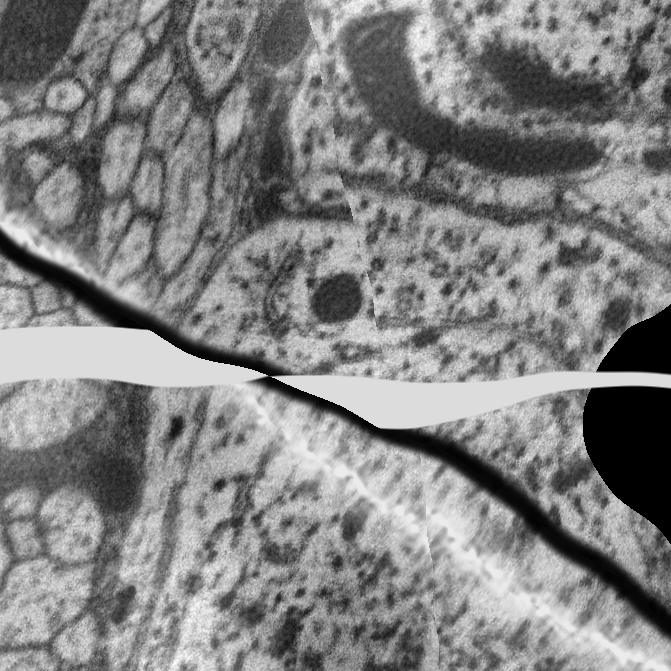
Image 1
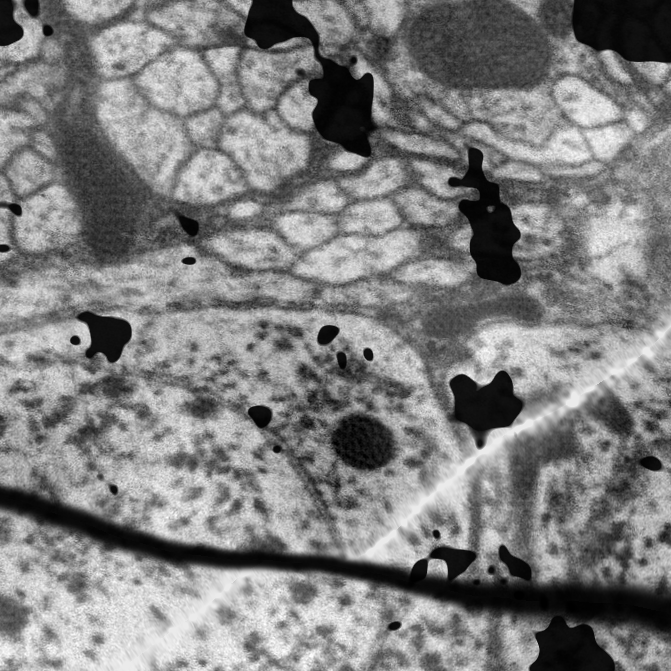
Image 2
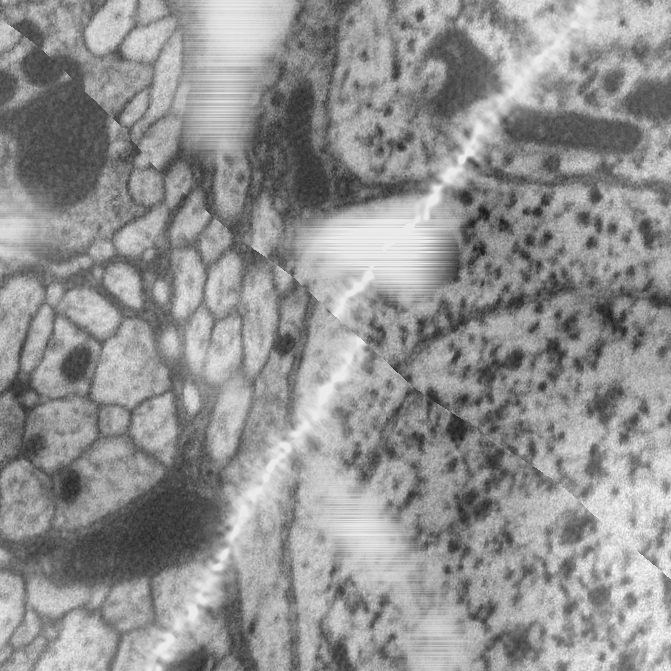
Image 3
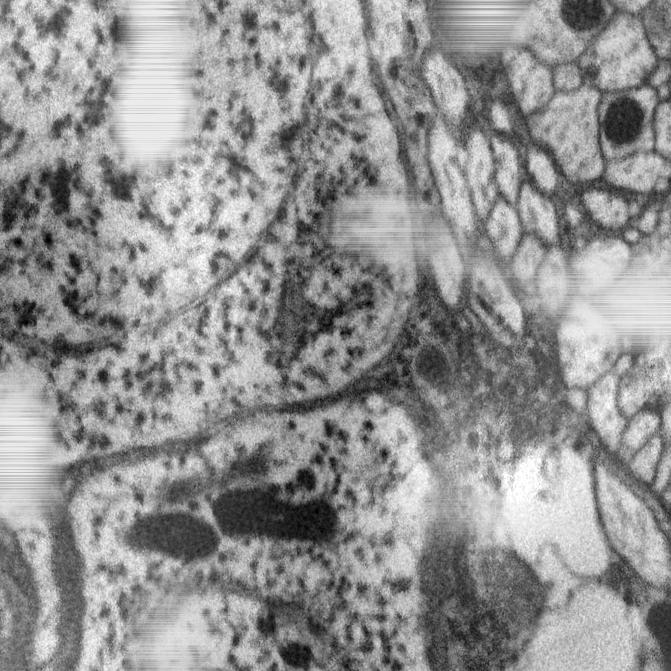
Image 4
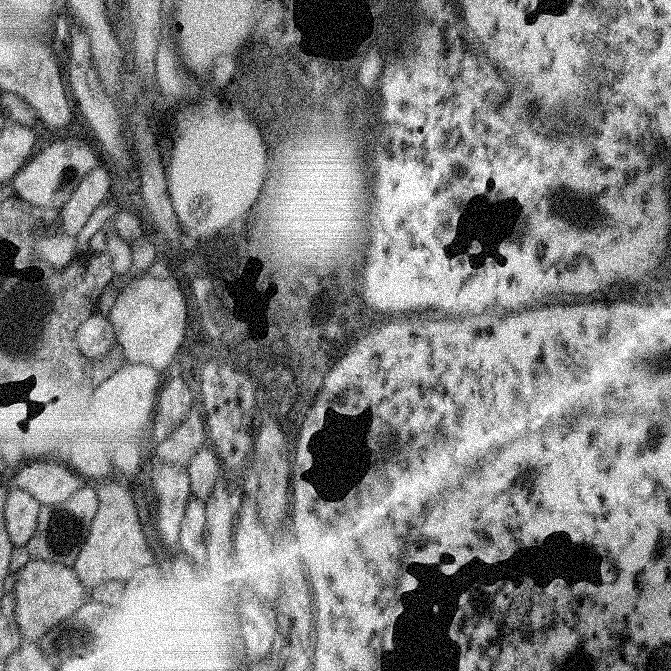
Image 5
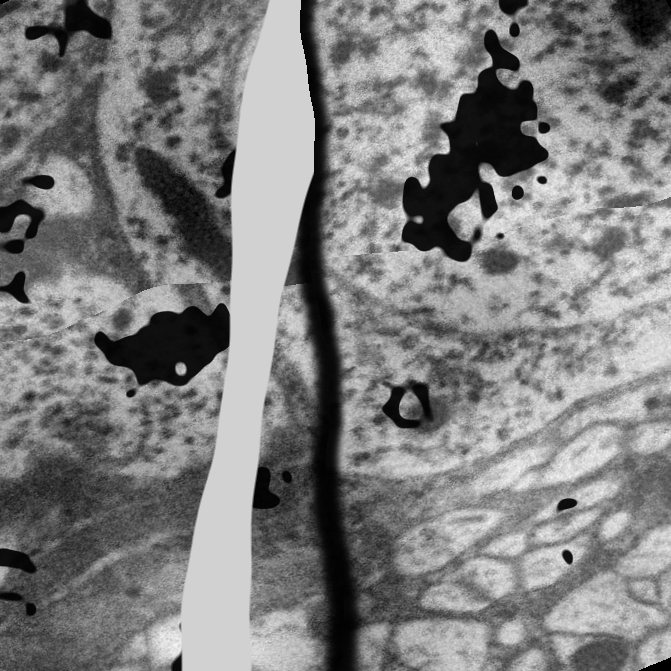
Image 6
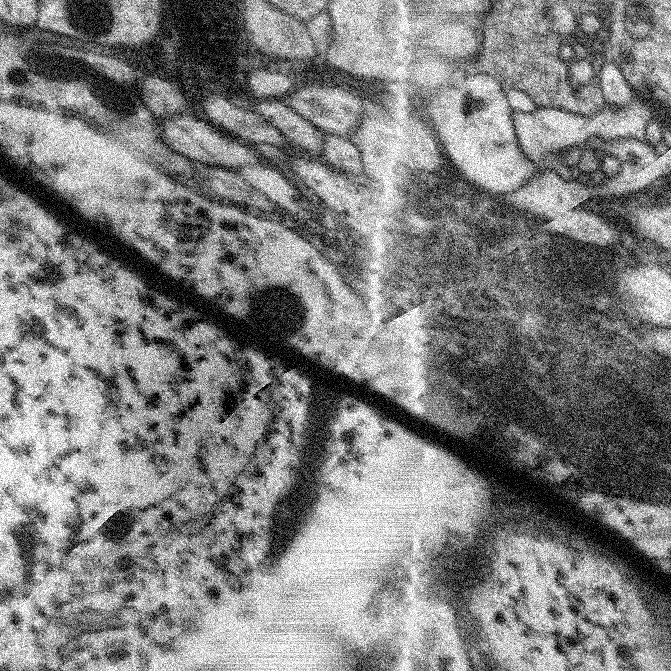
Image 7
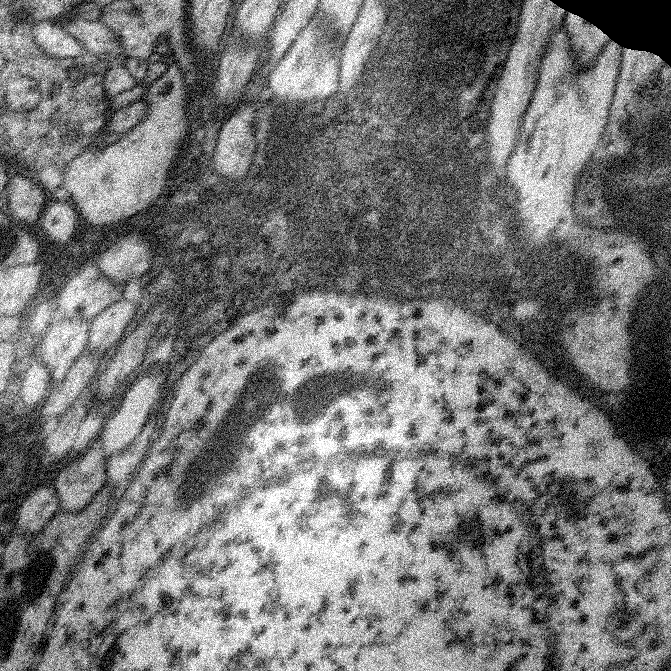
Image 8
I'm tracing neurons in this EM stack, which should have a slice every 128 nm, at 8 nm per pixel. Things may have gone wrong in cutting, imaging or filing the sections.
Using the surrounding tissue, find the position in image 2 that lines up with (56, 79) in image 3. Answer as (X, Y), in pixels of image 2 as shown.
(535, 18)

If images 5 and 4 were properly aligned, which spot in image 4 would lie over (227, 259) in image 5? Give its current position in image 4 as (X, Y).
(523, 419)

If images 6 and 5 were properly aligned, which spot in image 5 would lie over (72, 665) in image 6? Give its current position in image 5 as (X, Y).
(246, 59)

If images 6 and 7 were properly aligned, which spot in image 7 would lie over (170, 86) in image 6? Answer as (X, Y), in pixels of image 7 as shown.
(182, 609)

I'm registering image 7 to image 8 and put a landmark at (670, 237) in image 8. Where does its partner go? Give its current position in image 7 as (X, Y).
(487, 620)

